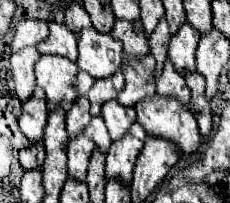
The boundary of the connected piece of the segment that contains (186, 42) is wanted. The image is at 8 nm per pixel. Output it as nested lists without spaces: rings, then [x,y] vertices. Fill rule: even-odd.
[[[185,23],[177,31],[177,37],[173,37],[169,43],[169,61],[175,65],[175,69],[181,75],[195,71],[195,51],[197,51],[199,37],[201,35],[195,33],[191,25]]]

